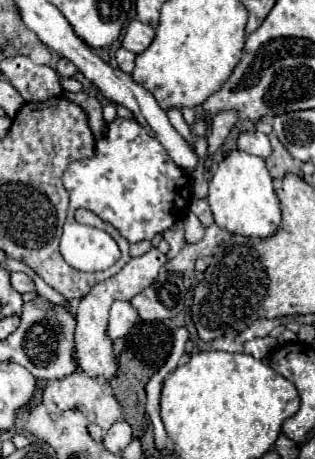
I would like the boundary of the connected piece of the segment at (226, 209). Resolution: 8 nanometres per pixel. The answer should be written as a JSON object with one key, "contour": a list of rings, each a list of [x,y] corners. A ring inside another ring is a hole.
{"contour":[[[242,150],[230,152],[216,168],[210,190],[208,204],[214,214],[214,222],[228,232],[242,236],[272,236],[280,224],[280,200],[274,192],[272,176],[266,168],[266,162],[260,156],[244,154]]]}

